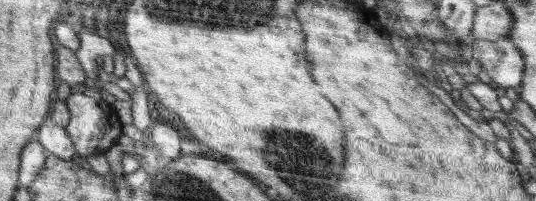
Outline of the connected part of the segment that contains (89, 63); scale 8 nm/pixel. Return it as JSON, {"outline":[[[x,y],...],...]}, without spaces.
{"outline":[[[79,23],[76,28],[80,37],[80,47],[75,51],[78,61],[83,67],[85,76],[88,79],[98,79],[98,67],[96,67],[96,58],[103,55],[115,55],[115,49],[106,38],[102,38],[97,30],[94,33],[84,30],[83,24]]]}

